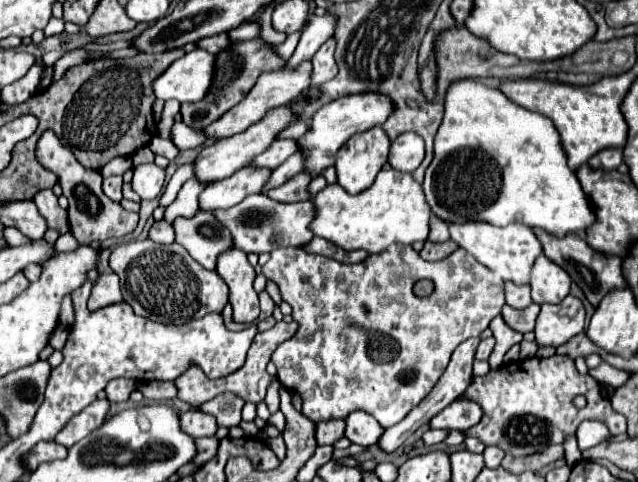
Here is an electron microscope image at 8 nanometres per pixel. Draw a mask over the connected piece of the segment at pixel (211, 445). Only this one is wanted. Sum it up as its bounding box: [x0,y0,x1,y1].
[193,437,219,465]

